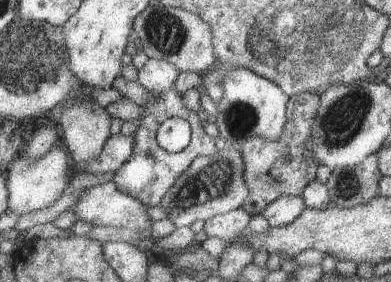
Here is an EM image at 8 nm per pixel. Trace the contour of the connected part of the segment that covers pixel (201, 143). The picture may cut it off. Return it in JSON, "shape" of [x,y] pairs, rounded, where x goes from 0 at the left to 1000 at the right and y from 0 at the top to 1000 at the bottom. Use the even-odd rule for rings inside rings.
{"shape":[[[440,309],[430,326],[391,337],[399,340],[399,358],[371,376],[368,415],[355,426],[358,454],[343,479],[348,496],[340,557],[307,592],[289,628],[309,677],[355,702],[355,713],[371,716],[381,734],[414,727],[417,702],[453,649],[455,628],[463,628],[509,553],[537,553],[558,532],[550,521],[550,489],[524,472],[509,408],[468,372],[465,330],[453,330]],[[437,418],[476,422],[491,443],[491,504],[478,528],[460,539],[430,539],[404,504],[404,457],[425,422]]]}

